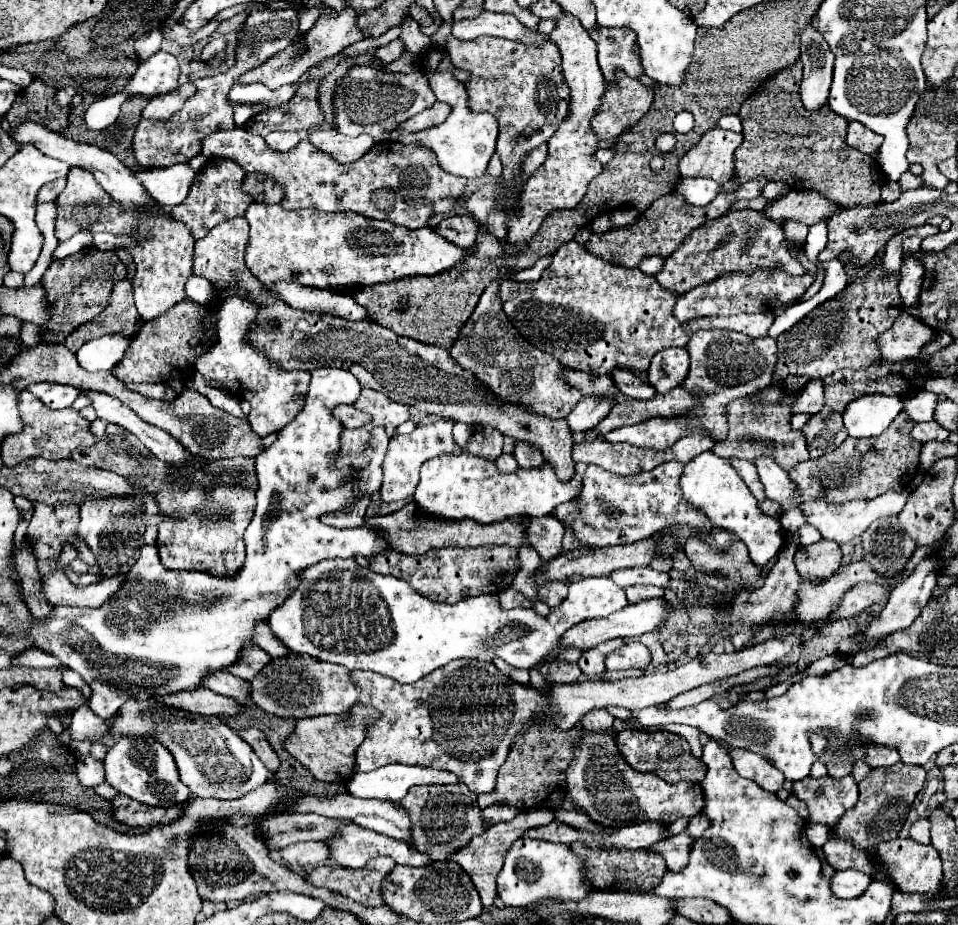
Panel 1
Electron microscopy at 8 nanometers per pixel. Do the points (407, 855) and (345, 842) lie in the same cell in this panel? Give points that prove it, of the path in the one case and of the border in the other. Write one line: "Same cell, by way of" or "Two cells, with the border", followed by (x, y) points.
Same cell, by way of (376, 841)

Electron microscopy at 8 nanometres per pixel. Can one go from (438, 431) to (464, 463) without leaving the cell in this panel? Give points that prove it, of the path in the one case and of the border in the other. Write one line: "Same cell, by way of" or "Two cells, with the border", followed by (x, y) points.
Two cells, with the border (412, 497), (420, 480), (421, 466), (427, 460), (439, 457), (441, 454), (459, 453), (459, 445), (456, 445), (452, 435), (454, 423)

